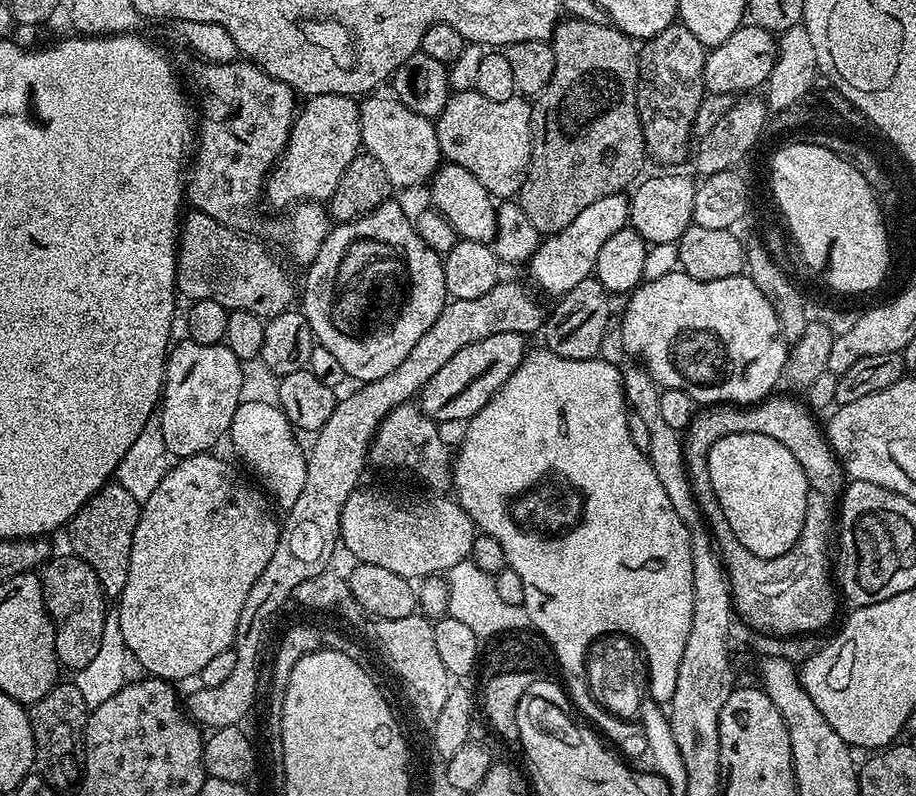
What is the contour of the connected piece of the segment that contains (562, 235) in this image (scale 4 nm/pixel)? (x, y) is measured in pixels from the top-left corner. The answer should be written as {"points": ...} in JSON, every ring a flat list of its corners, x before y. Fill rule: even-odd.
{"points":[[624,192,606,194,606,198,590,202,590,206,586,206,586,210,582,210,582,214,578,214,568,226,545,235,526,265,526,271,532,275,531,283,541,293,549,292,552,298,559,298,574,290,578,282,593,275,598,262,598,250,602,250,602,245,614,234,618,234,618,230,629,227,628,202,629,197]]}

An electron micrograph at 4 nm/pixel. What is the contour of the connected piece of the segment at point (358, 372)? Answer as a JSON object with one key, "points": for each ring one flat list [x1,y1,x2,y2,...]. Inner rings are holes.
{"points":[[392,198,386,199,364,216,357,216,354,220,337,223,322,242,322,250,318,250,318,258,314,258,314,262,307,265,308,277,305,278,304,284,302,280,302,300,304,296,302,311,310,322,313,337,320,346,325,347,335,358,338,358,339,365,342,366,346,376,352,380,356,379,356,382,377,380,390,374,390,370,394,370,398,366,398,362,402,362,402,358,406,358,406,354,410,354,414,342,418,342,418,338,422,338,422,334,426,334,426,330,430,330,430,322,434,322,434,318,438,318,438,314,450,299,446,290,444,262,441,253,435,252,433,248,426,246,426,242,422,242,422,238,416,232,413,217,407,216,403,206,395,204,394,200]]}

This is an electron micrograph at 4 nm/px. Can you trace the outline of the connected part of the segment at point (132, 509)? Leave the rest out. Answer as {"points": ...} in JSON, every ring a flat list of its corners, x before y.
{"points":[[120,482,105,484,80,507,66,528,68,540,72,543,71,551,82,558,94,574,98,574,98,582,108,598,120,597,122,590,126,590,126,578,130,575,130,550,142,504,128,488,131,487]]}

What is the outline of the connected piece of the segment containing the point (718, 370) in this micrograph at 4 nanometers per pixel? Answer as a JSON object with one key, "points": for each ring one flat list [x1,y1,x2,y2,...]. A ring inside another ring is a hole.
{"points":[[682,270,668,272,665,276,656,276,645,279,639,288,627,297,628,305,624,308,624,317,620,320,620,340,624,343,624,348,628,352,633,352,636,356,641,356,643,367,648,369,651,376,656,379,661,389,673,388,682,390,690,394,690,398,700,406,711,406,714,404,739,404,741,406,751,406,759,404,764,397,773,391,775,384,781,383,784,374,784,363,788,357,789,345,785,344,780,337,780,323,774,314,774,306,766,302,766,294,754,286,754,282,747,274,731,276,730,278,718,278,717,280,699,280,690,278]]}

